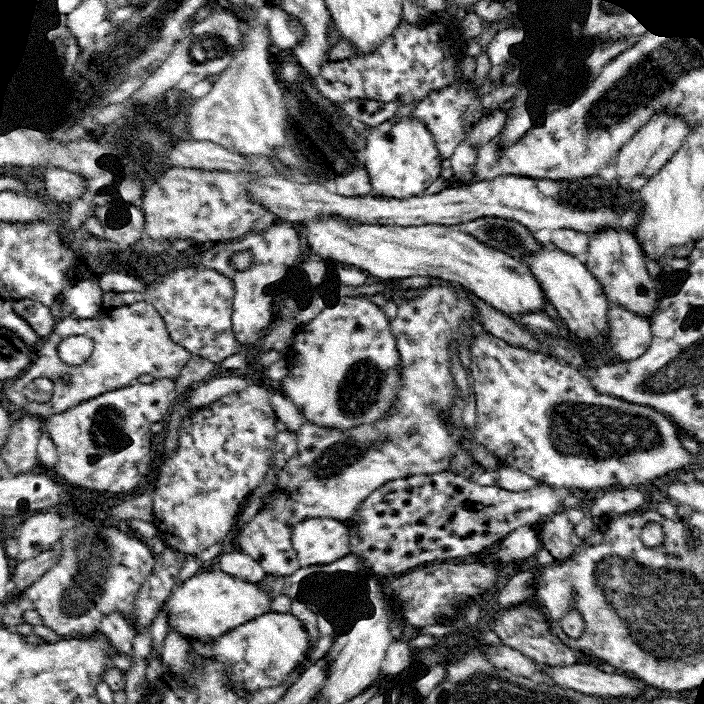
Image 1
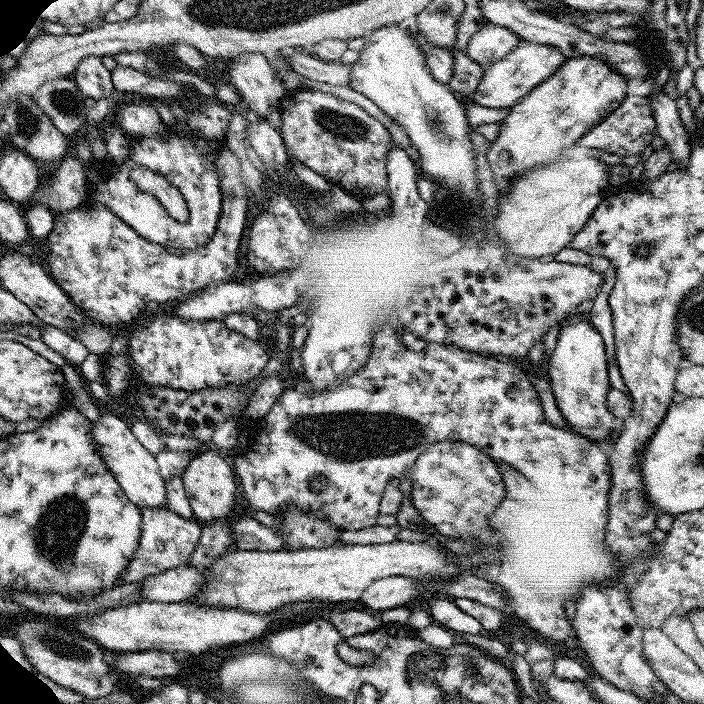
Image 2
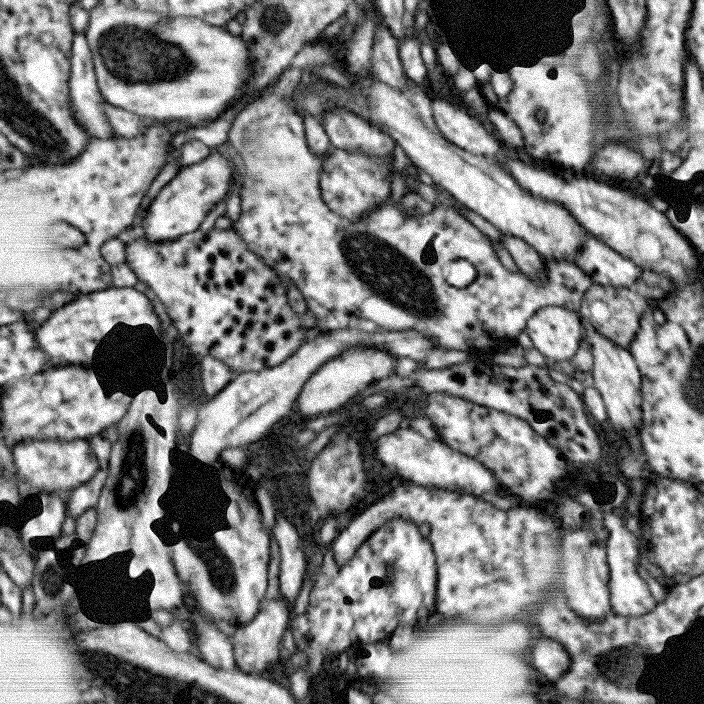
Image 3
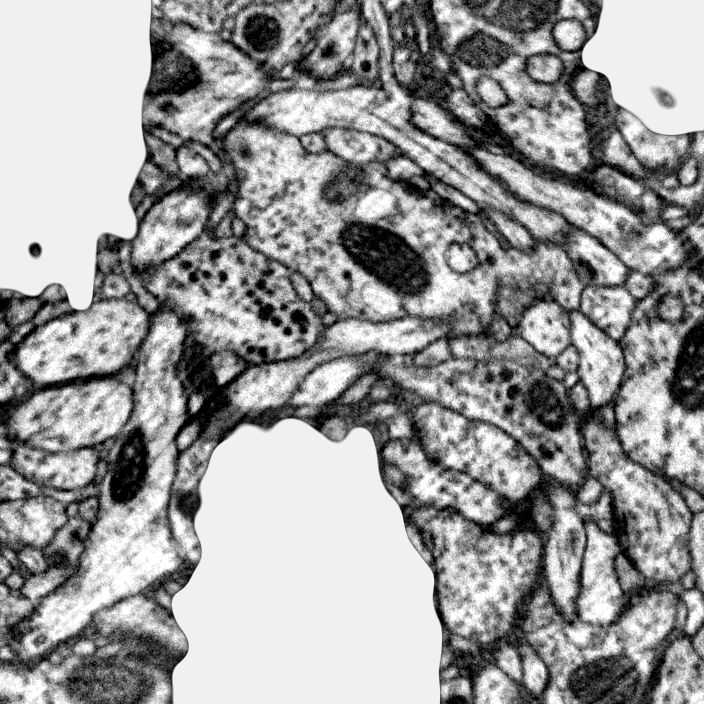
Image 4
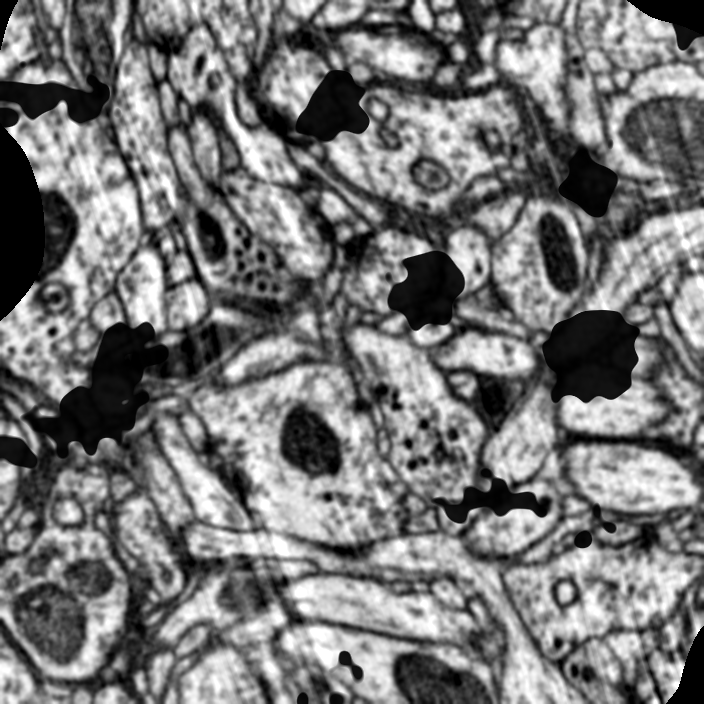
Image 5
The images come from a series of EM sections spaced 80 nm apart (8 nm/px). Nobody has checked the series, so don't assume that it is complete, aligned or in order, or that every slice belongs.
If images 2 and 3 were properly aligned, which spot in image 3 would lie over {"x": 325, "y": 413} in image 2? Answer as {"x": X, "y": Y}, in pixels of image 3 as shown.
{"x": 413, "y": 319}

